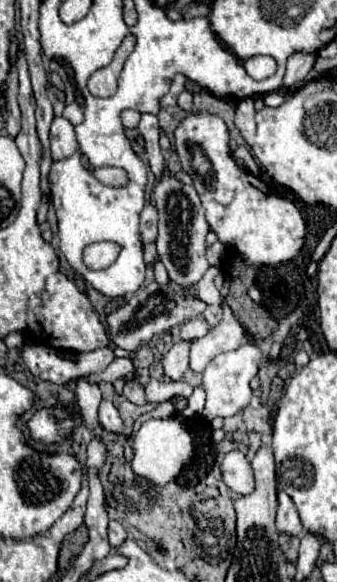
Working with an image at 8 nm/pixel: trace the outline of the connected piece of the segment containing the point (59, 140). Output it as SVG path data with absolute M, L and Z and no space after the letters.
M56 117L52 121L52 127L50 127L50 149L52 149L52 159L54 161L68 159L70 155L74 155L78 151L74 125L68 119Z

